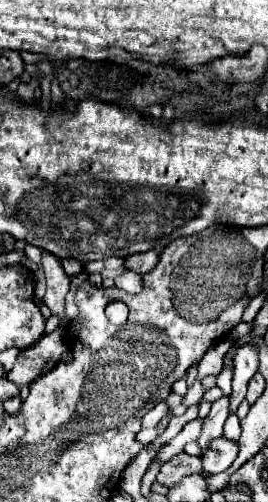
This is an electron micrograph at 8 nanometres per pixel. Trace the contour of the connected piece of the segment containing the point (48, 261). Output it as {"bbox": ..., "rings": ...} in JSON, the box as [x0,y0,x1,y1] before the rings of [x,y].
{"bbox":[42,251,70,323],"rings":[[[46,251],[42,255],[42,269],[46,273],[46,295],[42,297],[42,301],[50,307],[50,311],[54,315],[64,319],[64,323],[66,323],[68,317],[64,313],[64,297],[70,289],[70,277],[64,273],[60,259]]]}

